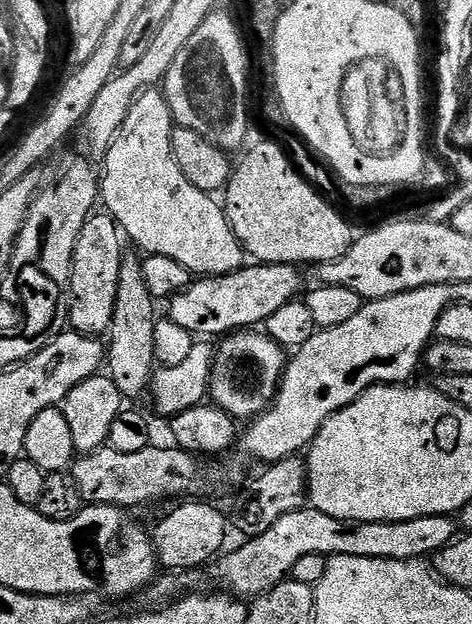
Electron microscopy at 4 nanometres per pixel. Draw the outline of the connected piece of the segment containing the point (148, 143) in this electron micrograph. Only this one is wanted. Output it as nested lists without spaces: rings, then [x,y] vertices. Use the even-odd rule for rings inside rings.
[[[151,88],[139,95],[138,101],[134,103],[125,119],[125,124],[103,157],[105,173],[102,172],[101,175],[102,206],[103,203],[107,206],[104,207],[106,214],[112,215],[119,225],[120,232],[130,242],[132,239],[140,247],[140,252],[169,257],[180,265],[185,265],[185,269],[189,269],[195,277],[228,275],[238,271],[244,266],[245,252],[229,225],[226,210],[220,204],[218,207],[208,192],[197,189],[197,185],[193,185],[193,181],[189,181],[189,177],[185,177],[185,173],[178,168],[177,161],[173,161],[174,126],[168,101],[158,88]]]

